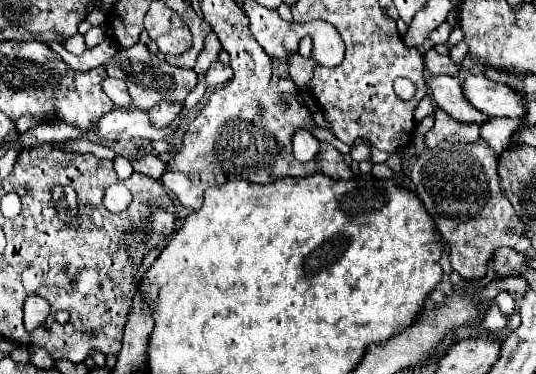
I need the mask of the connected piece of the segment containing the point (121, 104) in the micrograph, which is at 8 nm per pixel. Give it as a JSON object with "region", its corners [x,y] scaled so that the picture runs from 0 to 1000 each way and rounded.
{"region":[[[200,209],[200,214],[192,219],[192,241],[196,241],[196,251],[215,273],[218,289],[226,289],[226,294],[244,294],[248,267],[244,267],[244,257],[241,257],[241,246],[237,246],[237,230],[233,230],[226,214]]]}

